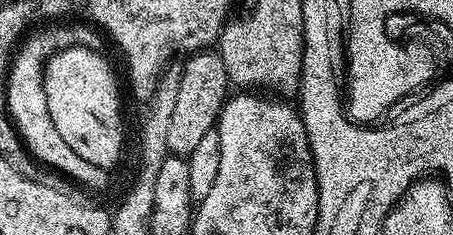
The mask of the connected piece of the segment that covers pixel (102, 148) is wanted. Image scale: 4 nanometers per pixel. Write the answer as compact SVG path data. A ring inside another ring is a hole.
M68 45L63 49L57 50L49 55L47 63L44 64L44 88L46 89L46 109L50 109L50 121L54 121L54 129L58 129L58 133L66 140L66 145L70 145L70 149L74 149L74 153L78 153L78 157L82 157L82 161L86 161L95 167L112 169L112 166L120 159L120 154L124 151L124 119L120 116L120 91L116 88L116 75L112 72L112 67L99 55L96 51L91 51L88 45Z

